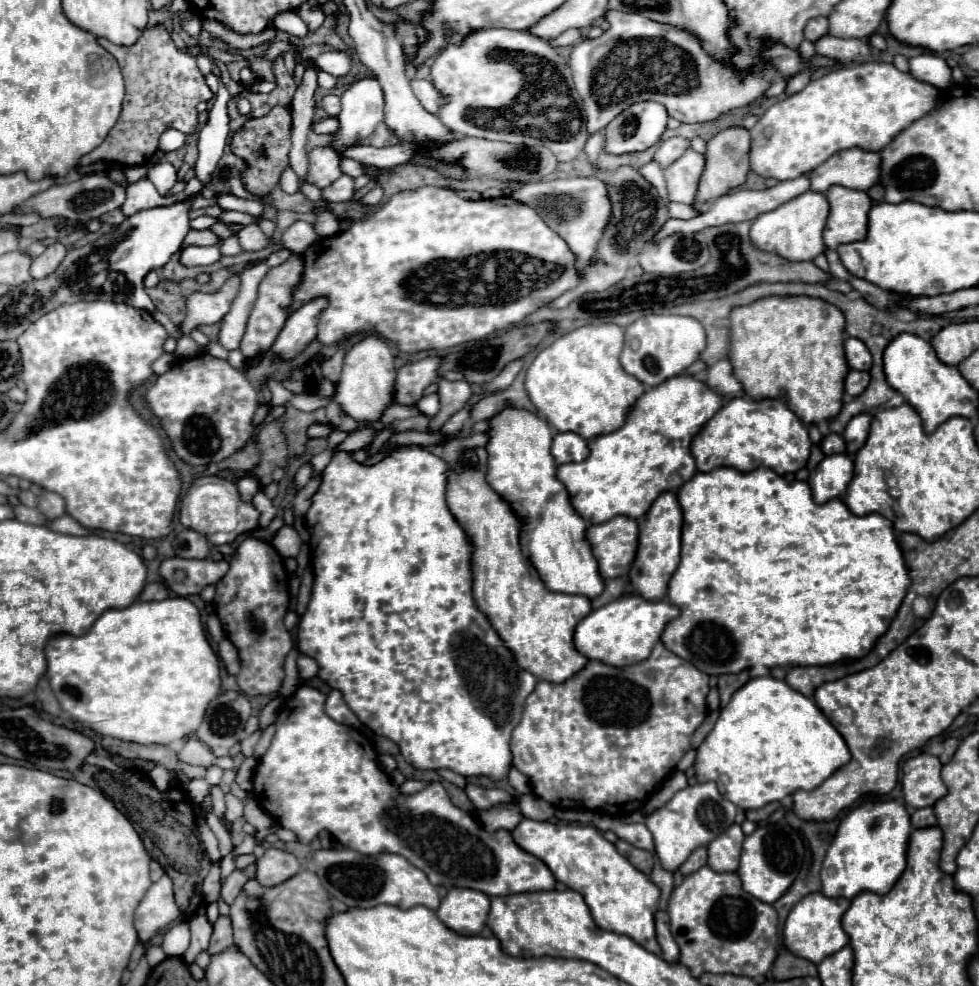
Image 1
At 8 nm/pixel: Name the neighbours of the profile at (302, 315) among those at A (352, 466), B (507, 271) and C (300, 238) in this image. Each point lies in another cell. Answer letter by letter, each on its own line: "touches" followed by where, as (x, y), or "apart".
A: apart
B: touches (321, 311)
C: apart

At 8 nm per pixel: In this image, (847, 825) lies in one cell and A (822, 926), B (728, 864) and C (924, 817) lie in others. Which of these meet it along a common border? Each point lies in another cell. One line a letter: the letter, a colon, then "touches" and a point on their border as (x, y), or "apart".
A: touches (835, 897)
B: apart
C: touches (910, 820)

